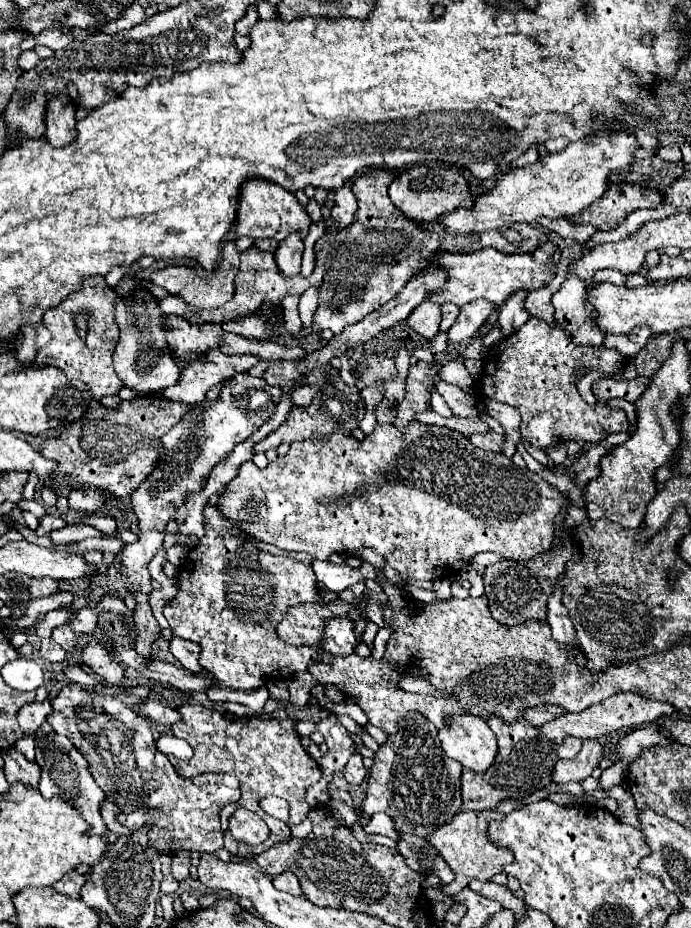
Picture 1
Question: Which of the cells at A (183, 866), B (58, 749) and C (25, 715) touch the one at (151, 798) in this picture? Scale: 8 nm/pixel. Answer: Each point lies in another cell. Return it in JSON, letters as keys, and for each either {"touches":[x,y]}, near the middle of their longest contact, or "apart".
{"A":{"touches":[182,850]},"B":{"touches":[84,759]},"C":{"touches":[51,711]}}

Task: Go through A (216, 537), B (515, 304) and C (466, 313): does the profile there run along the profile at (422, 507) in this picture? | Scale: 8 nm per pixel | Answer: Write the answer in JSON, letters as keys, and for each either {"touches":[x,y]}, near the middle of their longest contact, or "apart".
{"A":{"touches":[223,513]},"B":"apart","C":"apart"}

